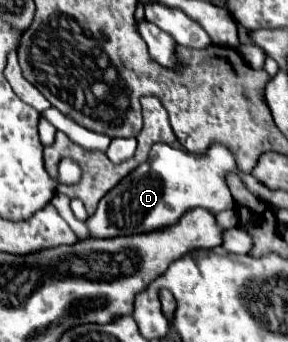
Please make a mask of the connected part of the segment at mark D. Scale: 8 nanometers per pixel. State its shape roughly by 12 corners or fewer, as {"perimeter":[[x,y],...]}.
{"perimeter":[[155,143],[85,221],[93,237],[151,233],[189,209],[233,207],[229,149]]}

